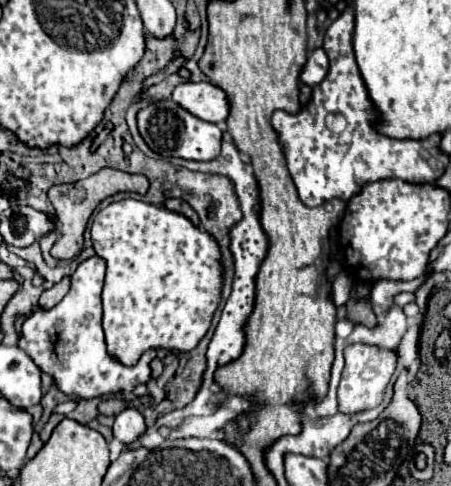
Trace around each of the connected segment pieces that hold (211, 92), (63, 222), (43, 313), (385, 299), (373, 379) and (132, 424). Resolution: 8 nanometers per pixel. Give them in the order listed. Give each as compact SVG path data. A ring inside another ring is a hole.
M182 82L174 88L172 100L206 122L218 124L228 118L226 94L210 82Z
M102 168L96 174L78 180L74 184L56 184L48 190L50 202L56 210L56 220L60 224L60 238L54 242L50 254L54 258L74 258L76 254L80 254L82 250L82 234L86 228L86 222L90 218L90 214L94 212L94 208L108 196L116 194L116 192L138 192L138 194L146 194L148 190L148 178L142 178L142 174L128 174L122 170L114 170L114 168Z
M92 256L90 260L82 262L72 274L72 286L64 300L52 310L34 310L24 320L18 342L18 346L22 346L22 350L26 350L30 358L34 358L36 366L56 380L56 386L64 394L78 398L94 398L110 392L130 394L134 386L146 384L150 380L150 362L156 358L156 350L148 350L140 356L136 366L124 366L106 352L100 298L104 272L106 264L98 256ZM52 334L56 334L56 342Z
M416 278L412 282L402 280L378 280L372 290L372 304L376 314L384 314L392 306L392 296L396 292L414 292L422 284L422 278Z
M350 344L344 348L344 370L338 384L338 408L344 414L354 414L358 410L366 410L366 406L376 406L378 398L382 398L398 362L396 350L386 350L380 346L368 344Z
M126 408L116 416L112 430L114 430L114 438L118 438L124 444L132 444L146 430L144 416L136 408Z

